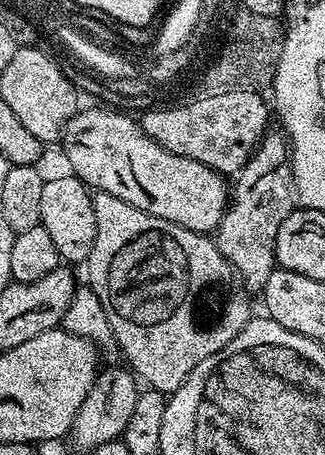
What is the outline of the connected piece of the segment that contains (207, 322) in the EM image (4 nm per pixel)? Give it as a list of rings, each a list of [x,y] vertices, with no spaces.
[[[100,192],[94,193],[93,207],[95,208],[95,240],[93,241],[93,250],[87,259],[87,267],[89,266],[88,289],[93,290],[99,304],[103,304],[103,312],[107,312],[107,320],[113,329],[113,340],[116,349],[118,351],[121,349],[125,353],[126,360],[124,359],[124,361],[127,363],[128,369],[132,370],[134,375],[146,387],[157,390],[160,394],[166,396],[173,394],[185,383],[187,376],[191,376],[195,364],[207,360],[207,356],[215,356],[215,352],[219,352],[227,344],[231,344],[231,340],[235,340],[235,336],[239,336],[239,332],[243,332],[243,328],[248,324],[251,317],[251,311],[249,311],[250,295],[245,292],[233,294],[234,267],[231,265],[230,259],[223,253],[220,245],[209,234],[197,234],[194,230],[183,228],[171,220],[151,216],[147,212],[119,200],[119,196],[111,196]]]

